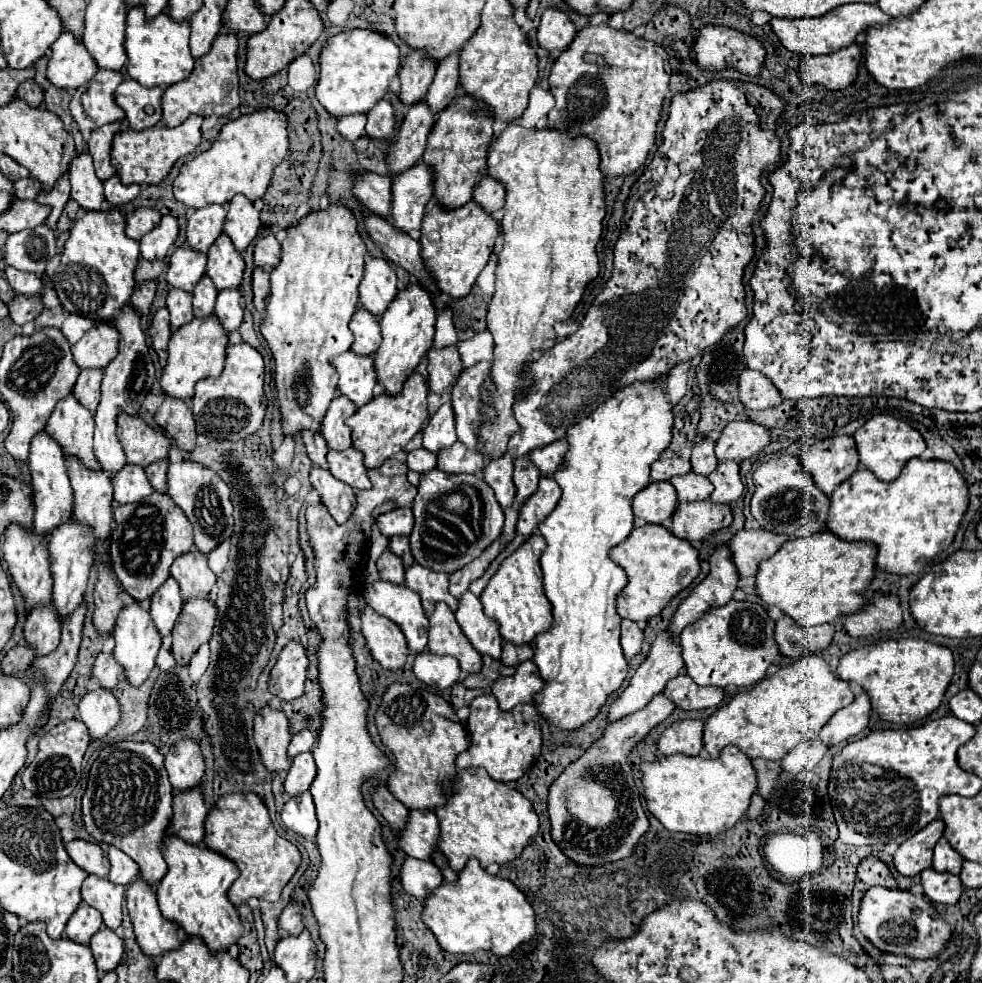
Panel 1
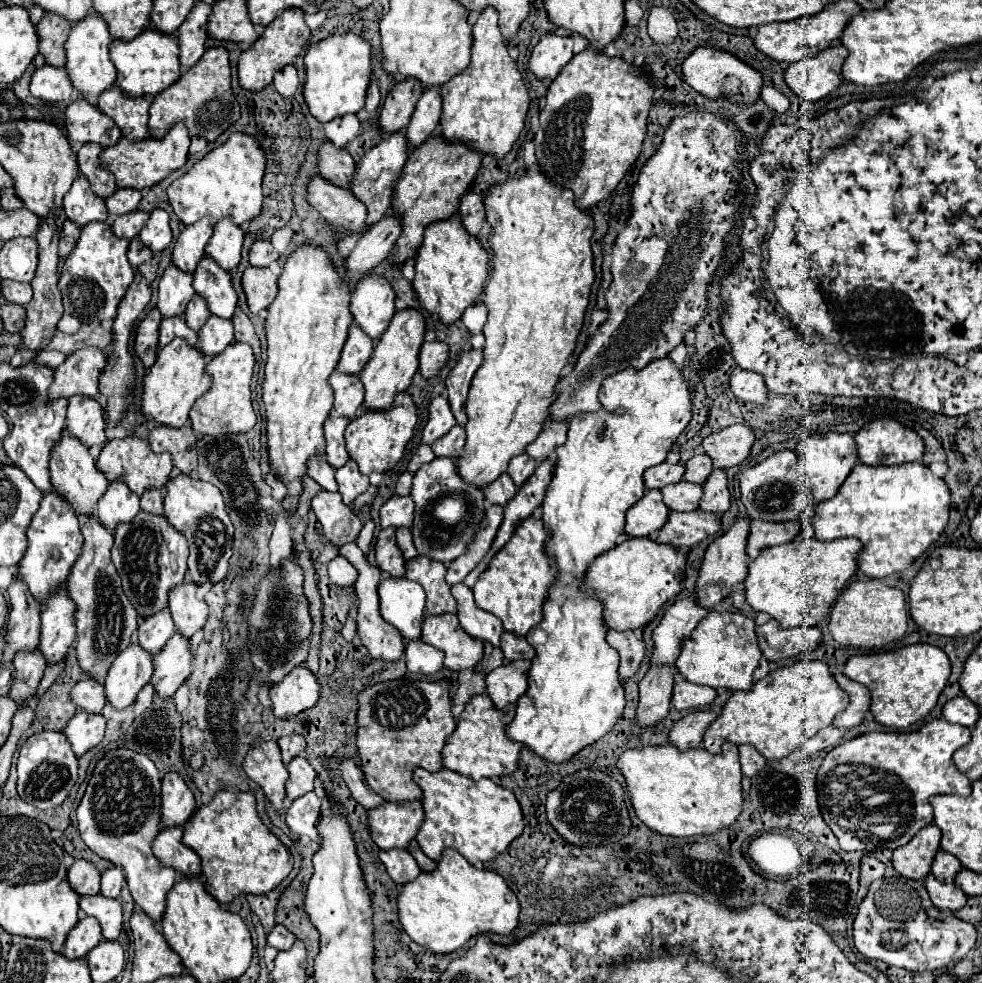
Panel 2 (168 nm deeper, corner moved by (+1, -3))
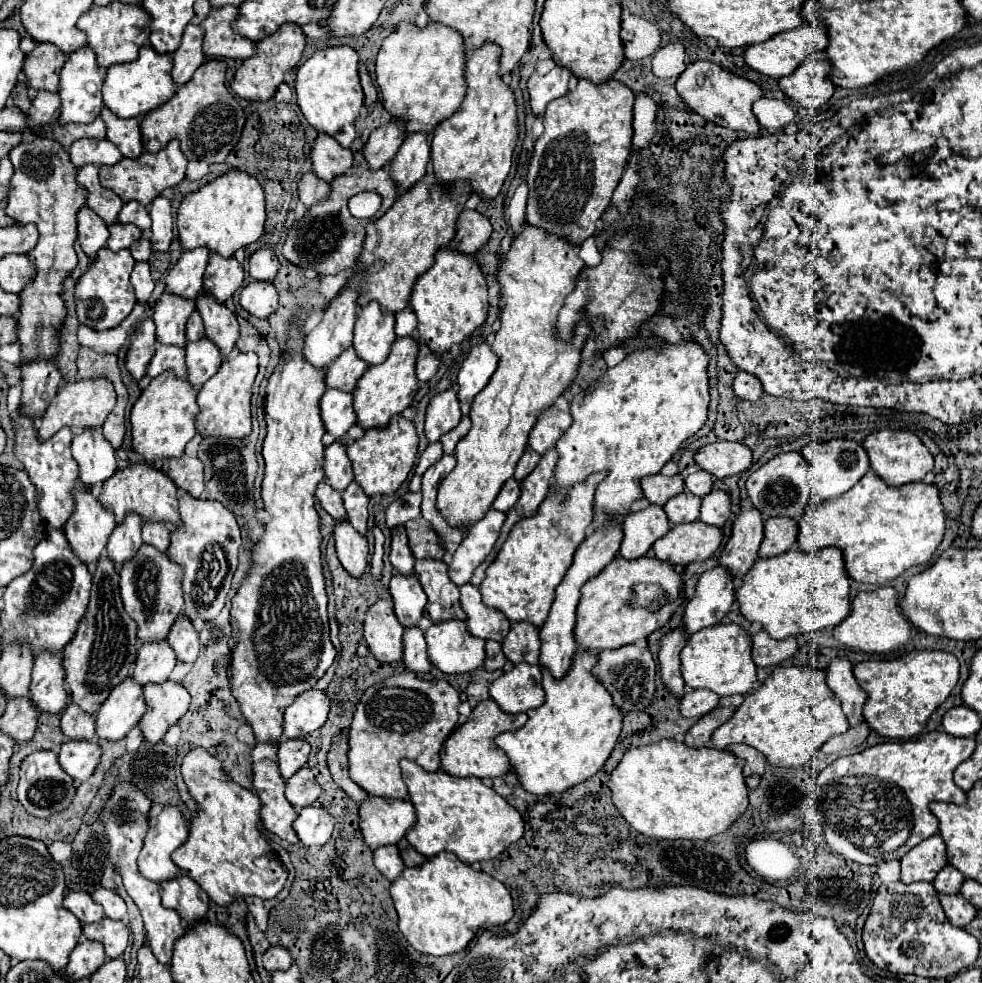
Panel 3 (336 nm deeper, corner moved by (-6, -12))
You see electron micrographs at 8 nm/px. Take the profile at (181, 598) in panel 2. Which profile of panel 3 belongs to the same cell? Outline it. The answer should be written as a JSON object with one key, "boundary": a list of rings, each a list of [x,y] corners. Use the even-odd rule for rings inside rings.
{"boundary":[[[183,614],[177,618],[173,628],[167,634],[167,642],[173,648],[177,662],[195,662],[199,656],[199,634],[189,618]]]}

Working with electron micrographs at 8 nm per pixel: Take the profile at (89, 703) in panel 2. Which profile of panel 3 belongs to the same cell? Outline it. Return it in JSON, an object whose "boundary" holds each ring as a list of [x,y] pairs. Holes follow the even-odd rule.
{"boundary":[[[67,704],[65,712],[61,714],[61,732],[73,740],[89,740],[95,734],[95,718],[83,714],[77,706]]]}

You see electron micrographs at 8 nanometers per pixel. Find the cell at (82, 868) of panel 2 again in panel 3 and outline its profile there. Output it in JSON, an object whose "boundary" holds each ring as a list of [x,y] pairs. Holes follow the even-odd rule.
{"boundary":[[[69,892],[63,900],[63,908],[75,914],[81,924],[93,924],[103,918],[103,908],[91,902],[91,896],[83,892]]]}

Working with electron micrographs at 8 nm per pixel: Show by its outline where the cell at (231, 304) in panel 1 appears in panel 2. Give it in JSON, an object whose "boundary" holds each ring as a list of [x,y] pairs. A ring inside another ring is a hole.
{"boundary":[[[212,315],[198,335],[200,335],[198,349],[204,351],[204,355],[218,355],[234,341],[234,325],[230,319]]]}

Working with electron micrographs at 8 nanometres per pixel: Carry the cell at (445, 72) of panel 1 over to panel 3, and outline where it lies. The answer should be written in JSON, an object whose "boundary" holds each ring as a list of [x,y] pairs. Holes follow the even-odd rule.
{"boundary":[[[427,134],[407,136],[399,152],[391,160],[391,168],[389,168],[391,180],[399,188],[397,194],[407,192],[409,188],[415,186],[415,182],[419,182],[425,176],[429,160],[431,160],[429,158],[429,136]]]}

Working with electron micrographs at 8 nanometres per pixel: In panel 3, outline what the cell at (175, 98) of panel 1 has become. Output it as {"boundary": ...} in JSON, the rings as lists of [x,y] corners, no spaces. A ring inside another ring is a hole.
{"boundary":[[[207,60],[201,64],[193,78],[179,86],[169,102],[151,110],[141,118],[141,142],[147,152],[157,152],[167,146],[169,140],[179,140],[181,152],[187,160],[203,160],[209,164],[221,164],[241,138],[245,114],[237,100],[225,86],[227,64],[223,60]]]}

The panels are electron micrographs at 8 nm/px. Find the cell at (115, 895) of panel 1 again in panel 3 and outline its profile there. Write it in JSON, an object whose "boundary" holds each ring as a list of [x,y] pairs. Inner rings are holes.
{"boundary":[[[103,918],[95,922],[95,926],[83,926],[83,934],[87,940],[101,942],[109,960],[123,956],[129,944],[129,928],[123,922],[111,918]]]}

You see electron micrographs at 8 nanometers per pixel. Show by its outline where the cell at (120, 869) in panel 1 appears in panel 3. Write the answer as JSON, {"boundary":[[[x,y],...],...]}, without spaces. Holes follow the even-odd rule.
{"boundary":[[[95,890],[91,898],[103,906],[105,916],[111,920],[123,920],[123,916],[127,914],[125,902],[113,890]]]}

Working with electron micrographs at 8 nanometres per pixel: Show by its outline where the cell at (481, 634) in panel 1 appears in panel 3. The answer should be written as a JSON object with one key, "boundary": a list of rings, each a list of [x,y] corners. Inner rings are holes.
{"boundary":[[[463,584],[459,590],[461,590],[461,606],[467,612],[467,630],[475,638],[503,642],[507,630],[511,628],[511,622],[505,618],[505,614],[485,606],[481,600],[481,592],[475,586]]]}

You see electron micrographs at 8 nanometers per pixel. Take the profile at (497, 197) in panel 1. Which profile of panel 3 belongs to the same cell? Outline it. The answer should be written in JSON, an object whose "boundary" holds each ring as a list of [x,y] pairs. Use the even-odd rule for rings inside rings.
{"boundary":[[[463,210],[457,220],[457,234],[453,238],[453,250],[461,254],[475,254],[491,236],[491,224],[477,210]]]}

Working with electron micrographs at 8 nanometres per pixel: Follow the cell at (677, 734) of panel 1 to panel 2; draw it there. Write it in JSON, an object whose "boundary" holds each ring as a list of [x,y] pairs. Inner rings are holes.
{"boundary":[[[694,711],[682,717],[680,721],[674,723],[670,729],[670,743],[676,745],[680,751],[694,749],[702,743],[702,735],[706,727],[716,719],[714,713],[710,711]]]}

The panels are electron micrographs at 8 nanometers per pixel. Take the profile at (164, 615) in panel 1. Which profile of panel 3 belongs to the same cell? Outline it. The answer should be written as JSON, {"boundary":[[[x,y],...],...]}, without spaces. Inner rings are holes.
{"boundary":[[[167,640],[159,644],[147,644],[147,646],[141,646],[137,652],[131,678],[141,686],[161,684],[169,678],[175,664],[177,664],[175,654],[171,654],[171,646],[167,646]]]}

